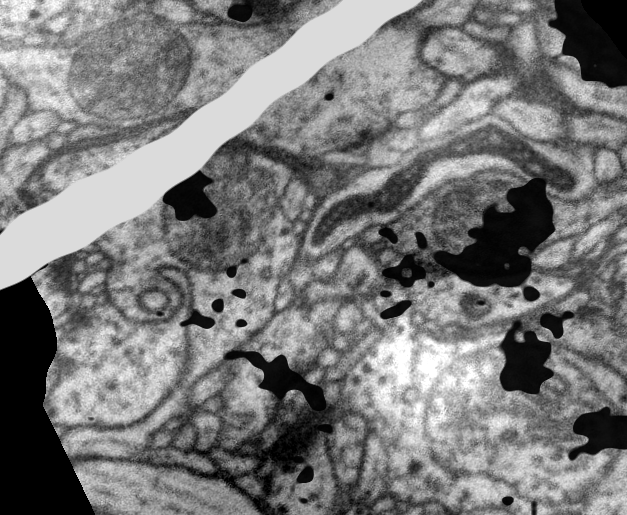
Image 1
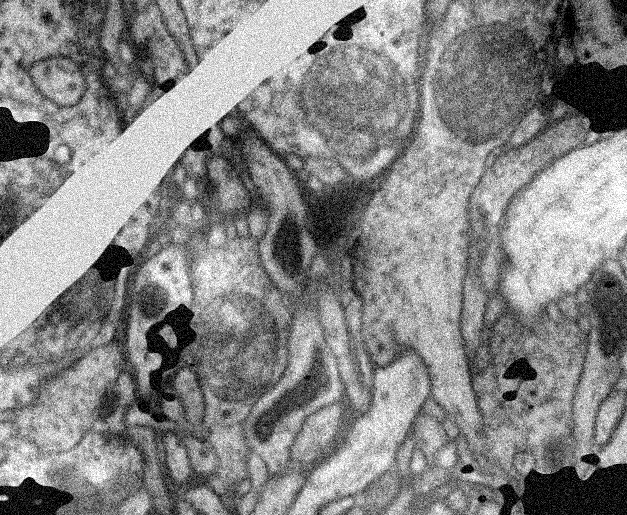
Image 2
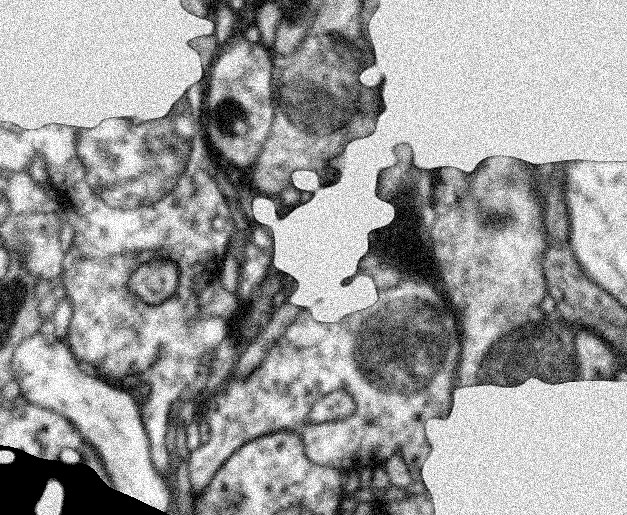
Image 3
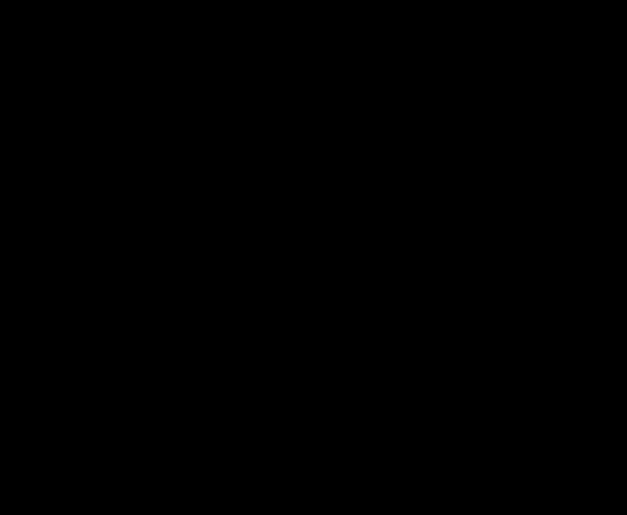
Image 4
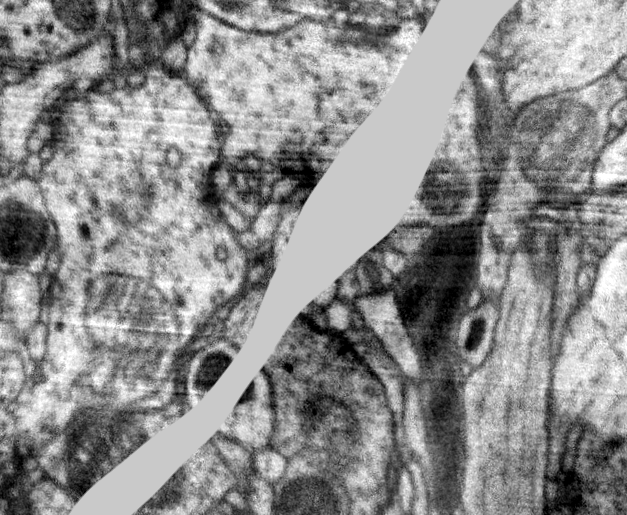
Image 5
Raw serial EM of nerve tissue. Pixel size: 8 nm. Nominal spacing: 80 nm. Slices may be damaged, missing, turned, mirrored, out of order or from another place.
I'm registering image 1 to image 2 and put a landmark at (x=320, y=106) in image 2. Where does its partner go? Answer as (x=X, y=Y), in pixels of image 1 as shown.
(x=237, y=239)

